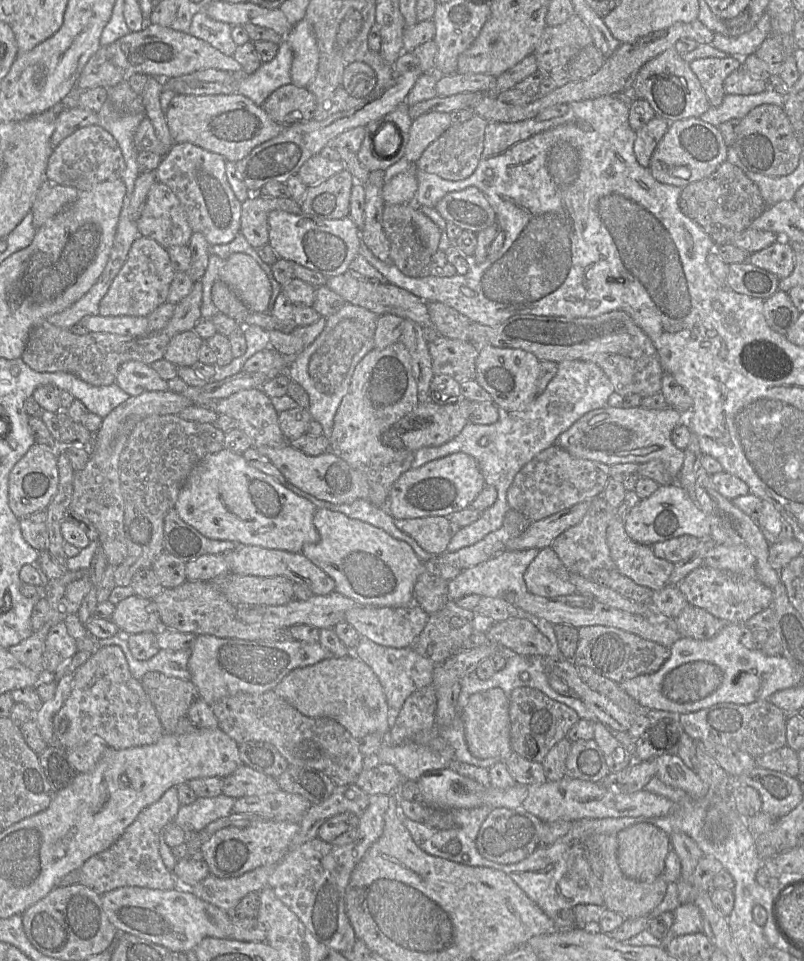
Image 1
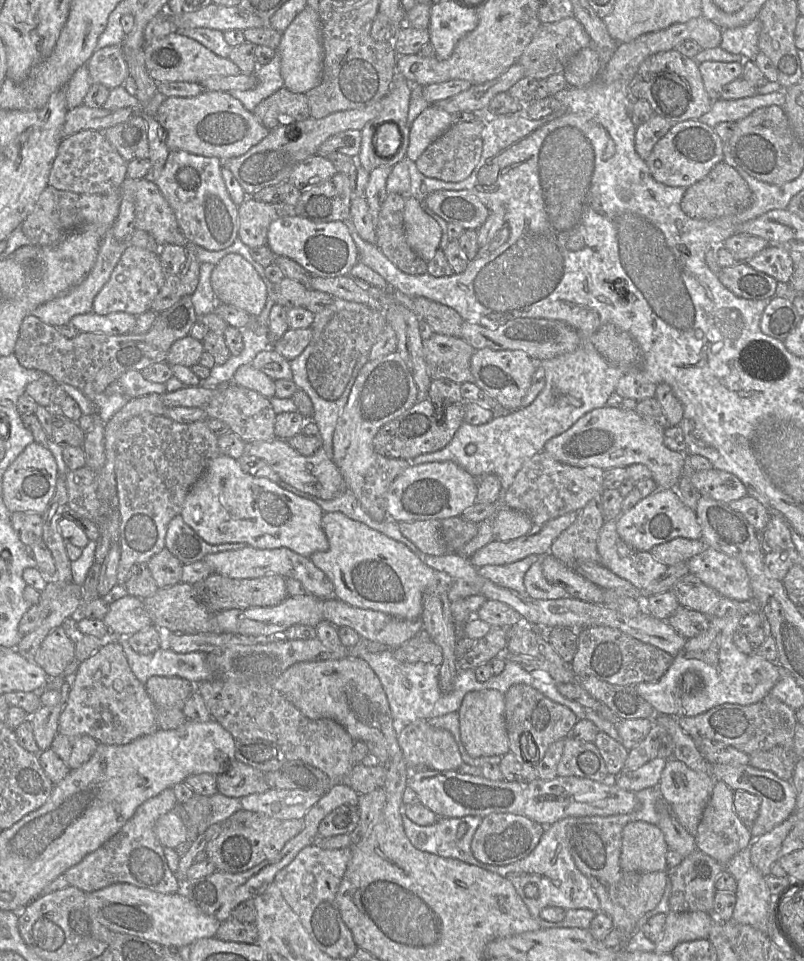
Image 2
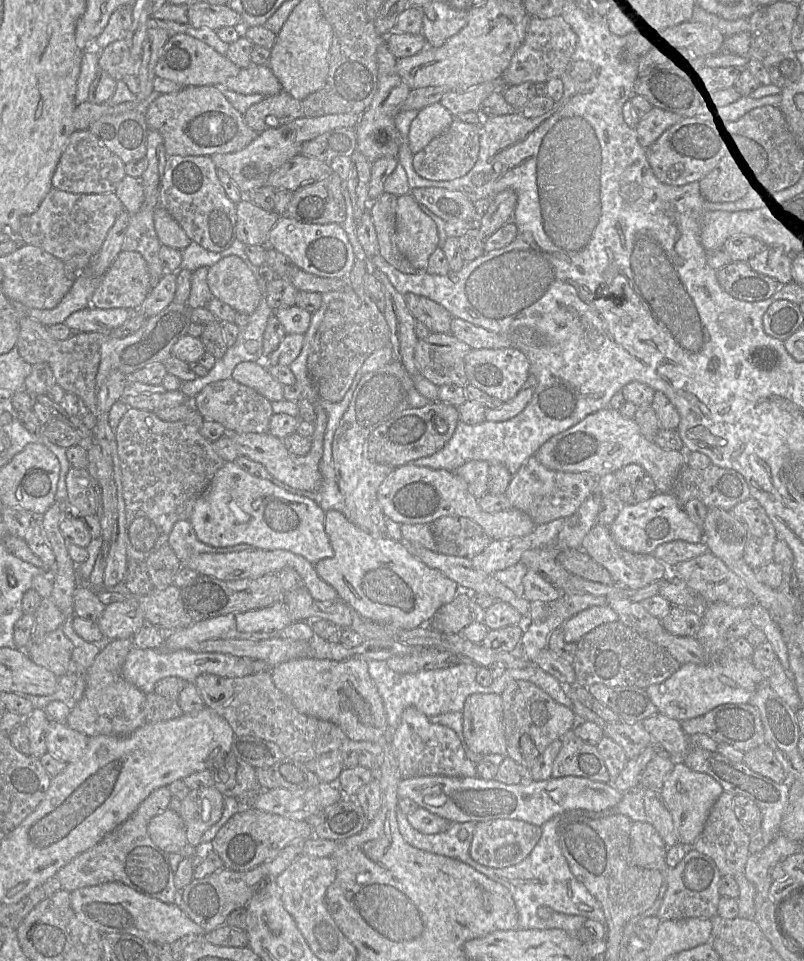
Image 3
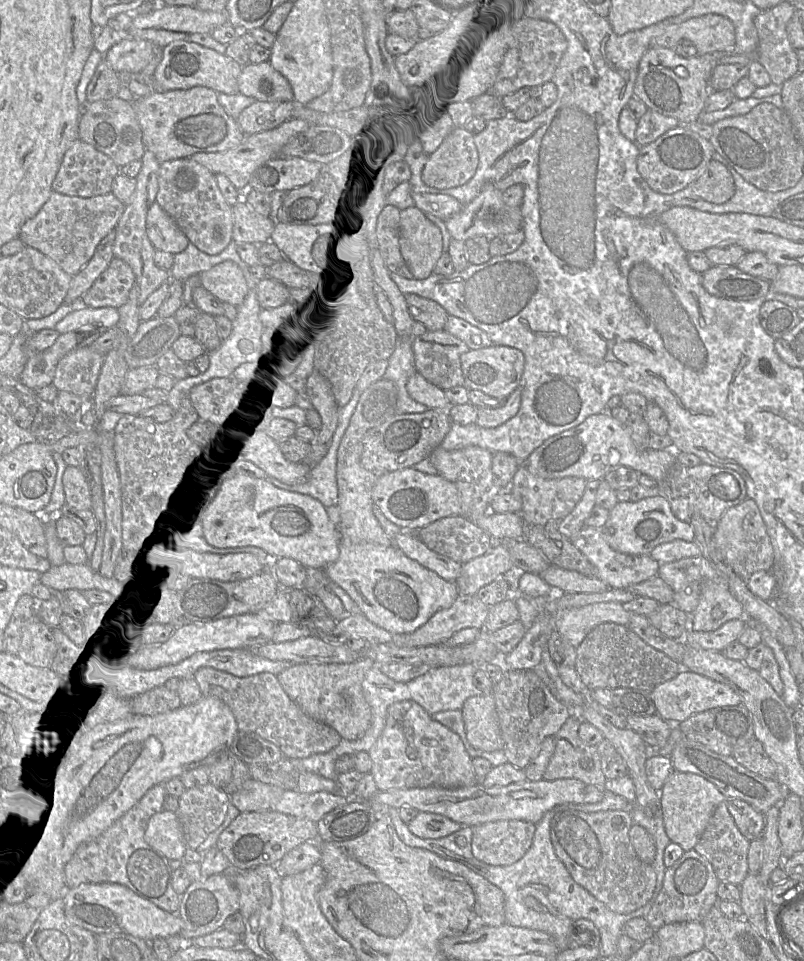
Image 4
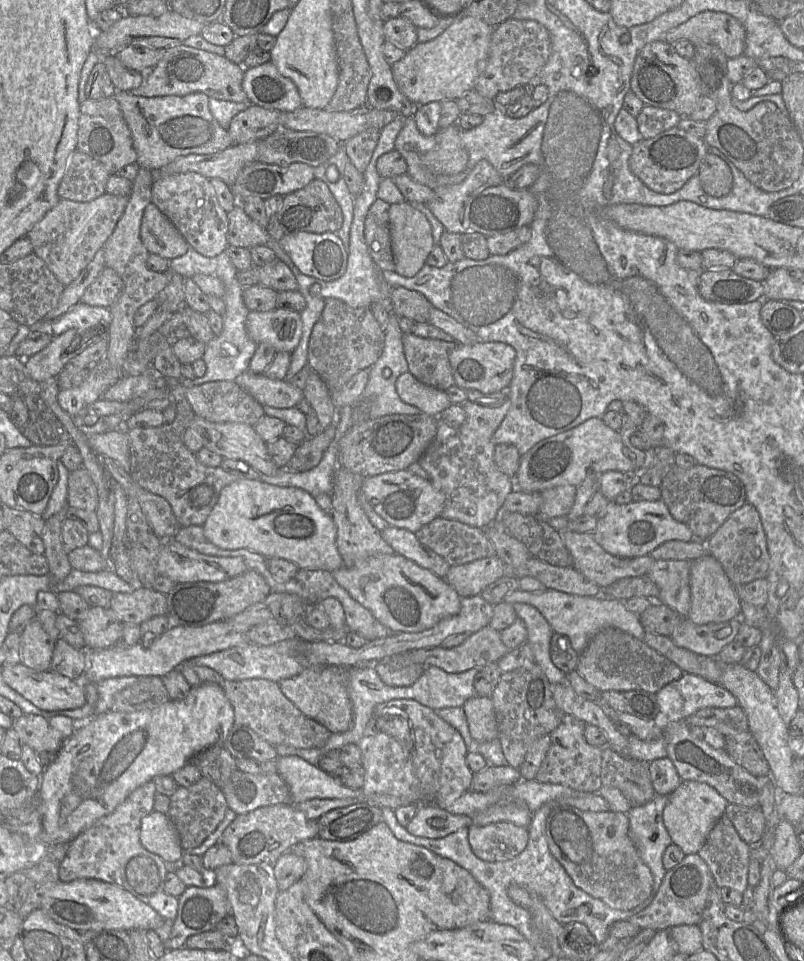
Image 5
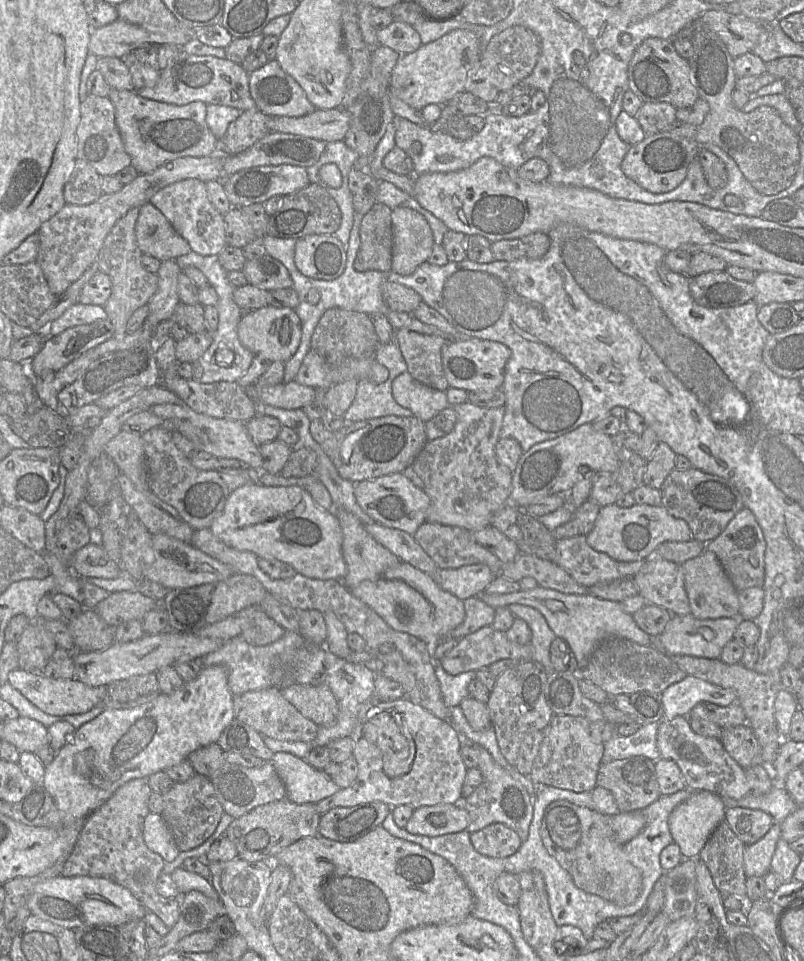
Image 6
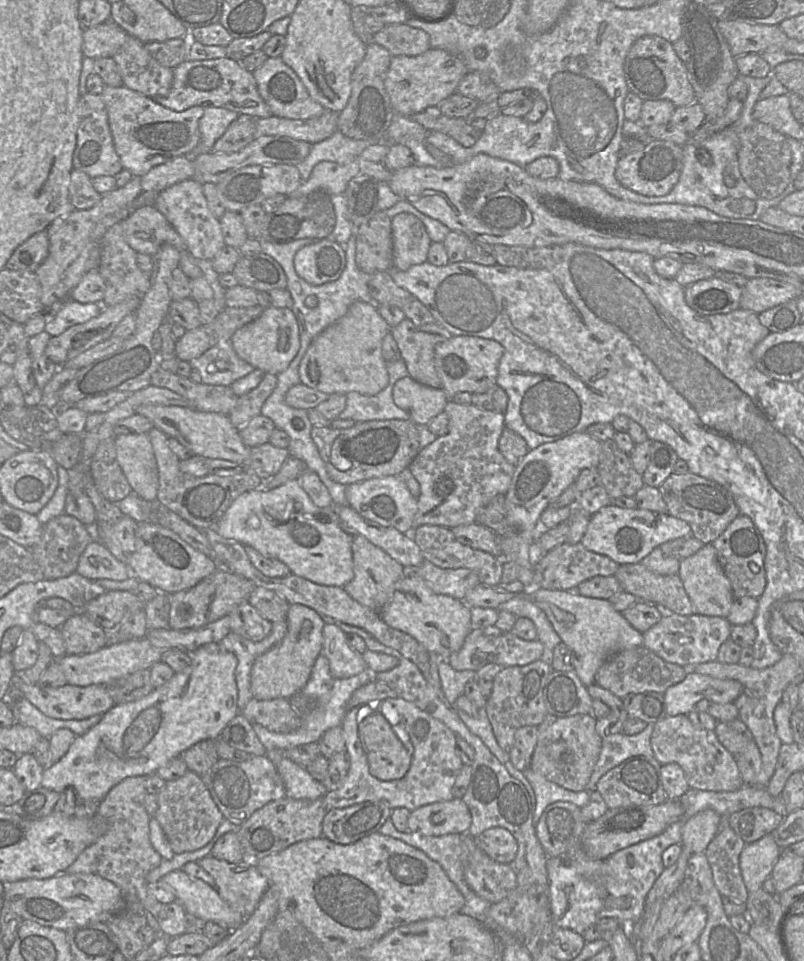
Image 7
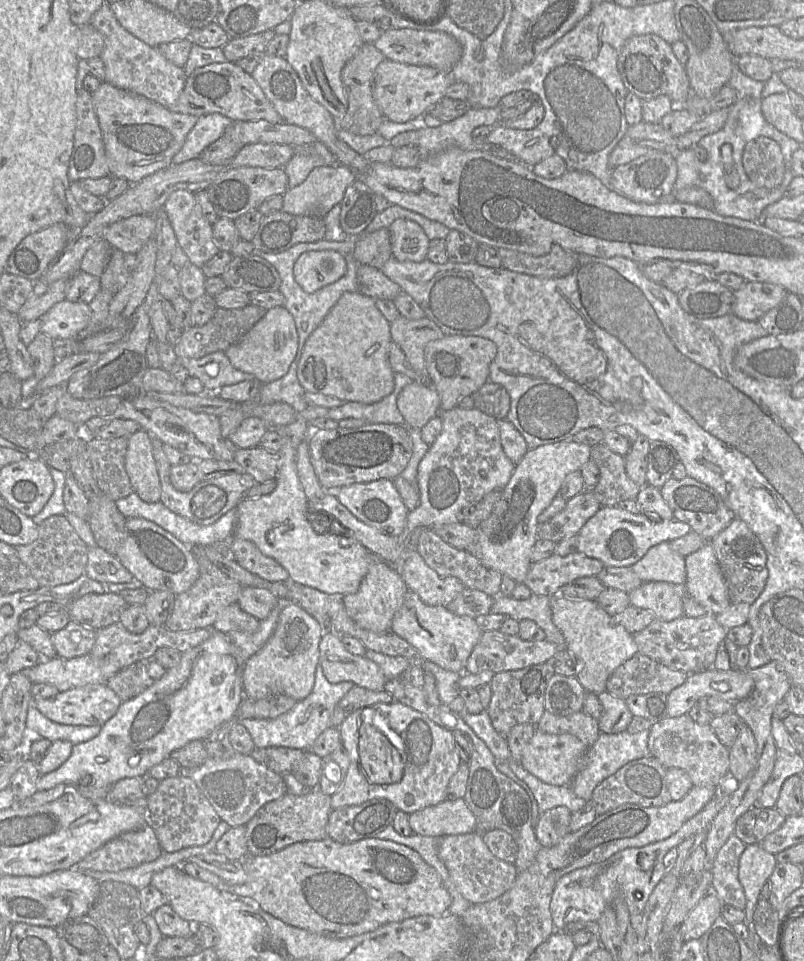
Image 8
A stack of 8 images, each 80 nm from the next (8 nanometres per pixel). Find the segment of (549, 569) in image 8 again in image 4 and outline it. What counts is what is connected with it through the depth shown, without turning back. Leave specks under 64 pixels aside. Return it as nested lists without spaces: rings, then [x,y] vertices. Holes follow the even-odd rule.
[[[583,527],[569,540],[597,568],[597,578],[609,588],[628,589],[658,575],[660,563],[651,555],[630,555],[612,549],[603,537],[602,528]]]

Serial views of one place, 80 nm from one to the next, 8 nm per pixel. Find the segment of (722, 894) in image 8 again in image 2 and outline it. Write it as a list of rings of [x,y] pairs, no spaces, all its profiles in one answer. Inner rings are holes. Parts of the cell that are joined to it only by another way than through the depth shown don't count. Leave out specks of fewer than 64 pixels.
[[[716,781],[696,831],[696,849],[724,866],[739,851],[750,846],[752,842],[750,828],[740,820],[734,810],[734,791],[726,783]]]

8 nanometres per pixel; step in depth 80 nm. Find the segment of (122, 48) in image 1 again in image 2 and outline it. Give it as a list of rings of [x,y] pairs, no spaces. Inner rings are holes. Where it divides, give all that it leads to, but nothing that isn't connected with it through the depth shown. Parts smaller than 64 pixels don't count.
[[[178,32],[150,41],[144,45],[145,66],[150,76],[162,82],[195,82],[212,76],[232,76],[240,74],[239,67],[229,58],[223,58],[201,43]]]

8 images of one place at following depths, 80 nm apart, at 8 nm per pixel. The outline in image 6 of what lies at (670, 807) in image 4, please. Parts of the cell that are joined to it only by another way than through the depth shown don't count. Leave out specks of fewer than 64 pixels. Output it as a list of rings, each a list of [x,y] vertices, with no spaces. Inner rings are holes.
[[[694,791],[669,815],[669,830],[685,858],[697,858],[708,838],[724,820],[722,798],[710,791]]]

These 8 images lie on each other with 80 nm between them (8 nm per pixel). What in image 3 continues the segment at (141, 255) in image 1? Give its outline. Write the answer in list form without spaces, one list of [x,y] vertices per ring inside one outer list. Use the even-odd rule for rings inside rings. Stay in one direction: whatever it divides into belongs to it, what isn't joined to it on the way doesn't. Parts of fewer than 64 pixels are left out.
[[[120,251],[94,291],[90,305],[99,309],[139,310],[151,291],[144,258],[135,251]]]

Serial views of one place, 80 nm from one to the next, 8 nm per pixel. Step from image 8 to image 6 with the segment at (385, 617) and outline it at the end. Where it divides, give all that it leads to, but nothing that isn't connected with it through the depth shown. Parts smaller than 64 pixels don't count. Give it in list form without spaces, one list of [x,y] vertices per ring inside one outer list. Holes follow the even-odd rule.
[[[337,510],[335,513],[343,533],[342,554],[347,574],[341,581],[346,588],[351,589],[365,580],[375,580],[400,562],[399,558],[366,531],[365,525],[355,515],[345,510]]]

